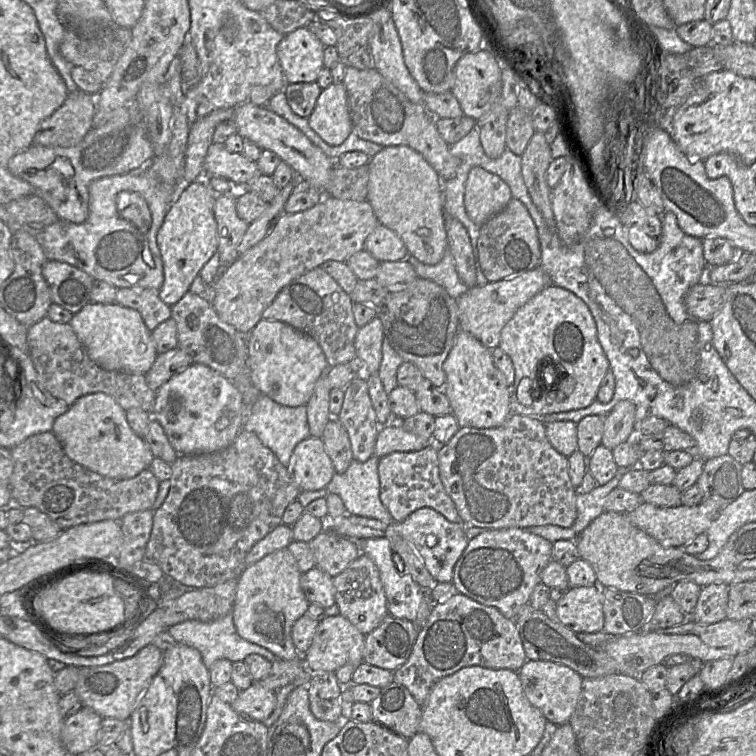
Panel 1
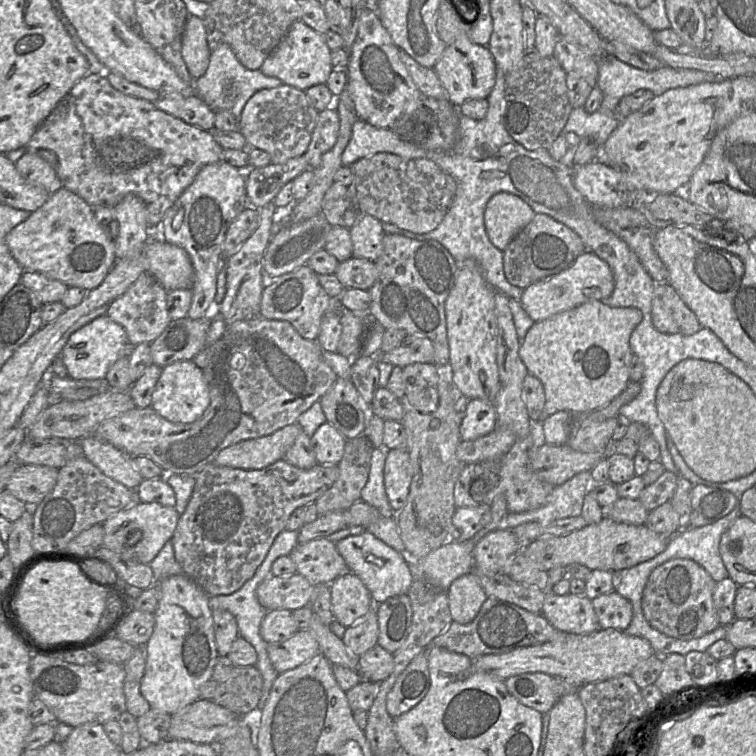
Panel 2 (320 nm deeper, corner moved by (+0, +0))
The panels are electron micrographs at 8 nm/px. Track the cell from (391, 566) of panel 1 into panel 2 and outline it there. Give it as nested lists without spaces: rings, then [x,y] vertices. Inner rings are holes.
[[[368,531],[355,532],[353,535],[339,539],[336,548],[347,565],[347,571],[361,579],[375,604],[393,596],[408,594],[415,574],[406,553],[397,552]]]

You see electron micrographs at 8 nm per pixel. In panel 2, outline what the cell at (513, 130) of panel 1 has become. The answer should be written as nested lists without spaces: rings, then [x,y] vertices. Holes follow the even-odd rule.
[[[526,52],[515,68],[505,74],[504,126],[525,149],[548,150],[567,123],[572,106],[566,86],[567,73],[554,56]]]

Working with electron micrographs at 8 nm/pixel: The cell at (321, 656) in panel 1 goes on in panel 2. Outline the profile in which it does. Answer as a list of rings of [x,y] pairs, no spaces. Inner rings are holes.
[[[308,629],[298,630],[283,642],[268,644],[267,652],[274,669],[281,674],[316,656],[319,645]]]

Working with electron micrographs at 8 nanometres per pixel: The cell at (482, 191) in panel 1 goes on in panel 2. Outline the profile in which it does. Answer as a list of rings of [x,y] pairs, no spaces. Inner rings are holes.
[[[506,192],[496,193],[484,211],[484,224],[490,242],[497,249],[505,250],[535,214],[520,197]]]

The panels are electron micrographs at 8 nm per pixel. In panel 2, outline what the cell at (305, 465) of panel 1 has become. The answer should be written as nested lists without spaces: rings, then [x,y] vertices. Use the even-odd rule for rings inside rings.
[[[324,422],[311,436],[311,442],[317,464],[337,465],[347,440],[332,424]]]

